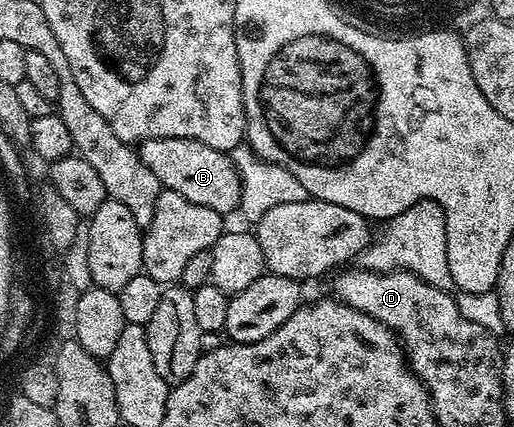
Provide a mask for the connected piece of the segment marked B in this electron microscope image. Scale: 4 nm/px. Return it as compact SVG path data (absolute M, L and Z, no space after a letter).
M155 137L143 141L136 148L137 156L159 177L162 188L179 193L179 197L187 197L187 201L195 201L195 205L207 205L207 209L215 209L222 217L229 217L232 211L236 212L241 205L241 178L233 164L232 154L211 149L211 145L203 145L203 141L194 139L180 139L179 137Z

